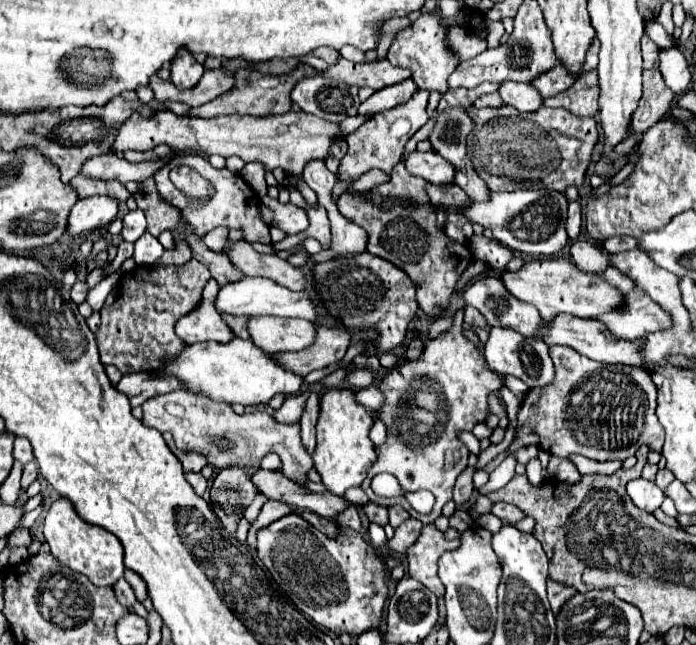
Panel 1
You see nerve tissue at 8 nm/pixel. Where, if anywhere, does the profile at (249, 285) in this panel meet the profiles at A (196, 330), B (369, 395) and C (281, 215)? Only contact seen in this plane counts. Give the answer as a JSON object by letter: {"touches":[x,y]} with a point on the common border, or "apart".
{"A":{"touches":[214,302]},"B":"apart","C":"apart"}

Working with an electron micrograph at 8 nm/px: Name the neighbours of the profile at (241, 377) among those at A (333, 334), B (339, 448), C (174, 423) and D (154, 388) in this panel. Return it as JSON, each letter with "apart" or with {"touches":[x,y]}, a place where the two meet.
{"A":{"touches":[287,369]},"B":"apart","C":{"touches":[207,397]},"D":{"touches":[173,375]}}

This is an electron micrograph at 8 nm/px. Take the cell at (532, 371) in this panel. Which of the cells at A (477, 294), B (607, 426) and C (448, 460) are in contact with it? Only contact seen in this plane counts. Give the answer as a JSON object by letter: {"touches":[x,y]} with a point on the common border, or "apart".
{"A":{"touches":[516,330]},"B":{"touches":[554,371]},"C":{"touches":[489,367]}}

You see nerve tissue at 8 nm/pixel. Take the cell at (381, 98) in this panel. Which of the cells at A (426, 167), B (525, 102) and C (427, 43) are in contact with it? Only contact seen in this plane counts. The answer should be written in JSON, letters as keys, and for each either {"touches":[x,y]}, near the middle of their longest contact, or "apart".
{"A":"apart","B":"apart","C":{"touches":[415,83]}}

